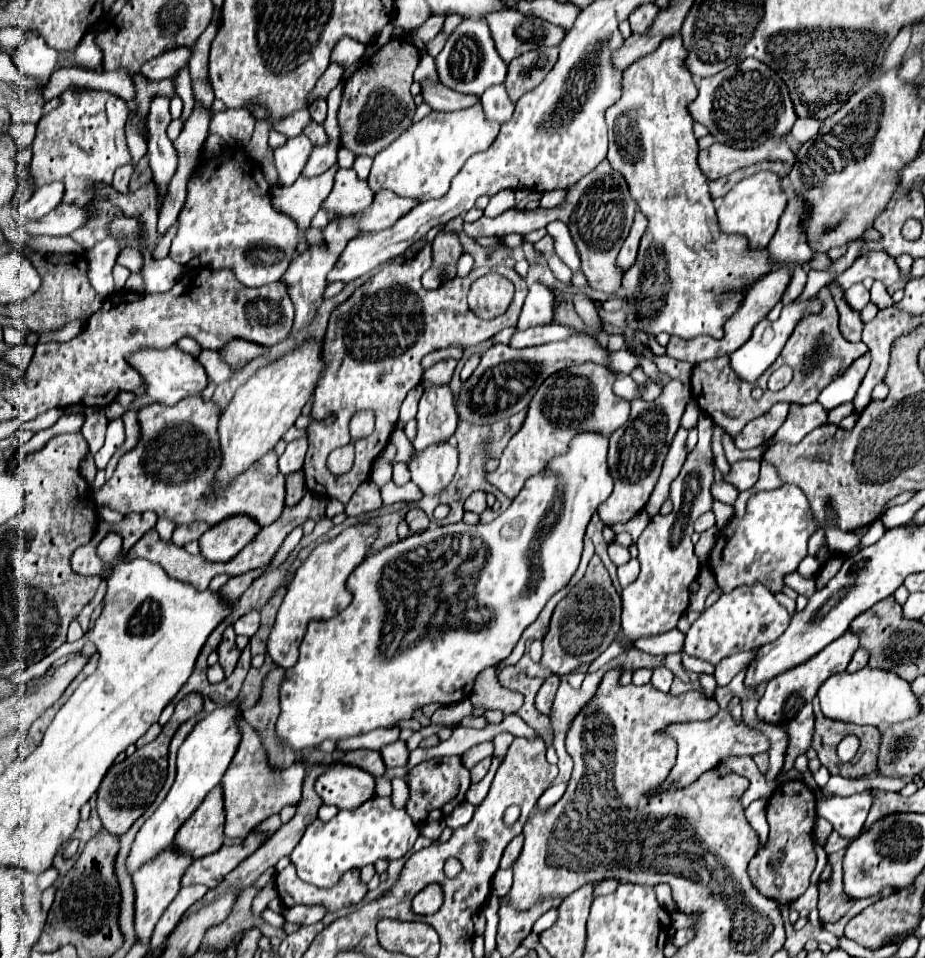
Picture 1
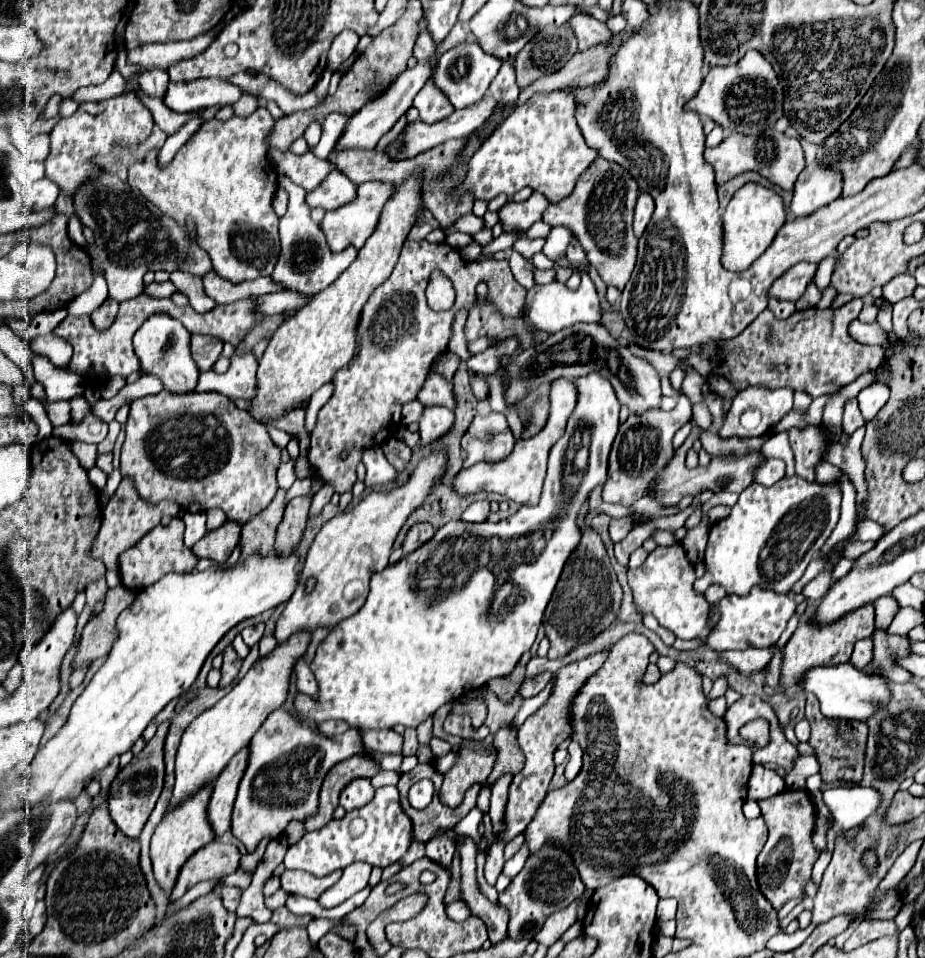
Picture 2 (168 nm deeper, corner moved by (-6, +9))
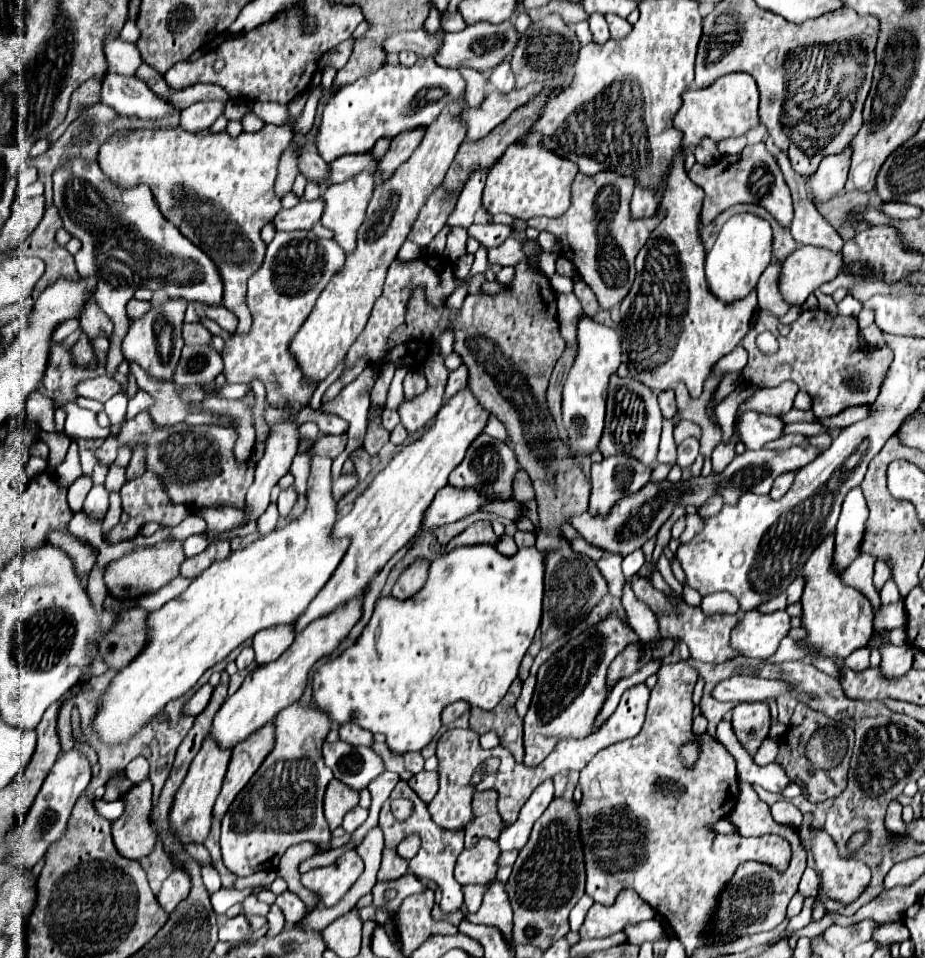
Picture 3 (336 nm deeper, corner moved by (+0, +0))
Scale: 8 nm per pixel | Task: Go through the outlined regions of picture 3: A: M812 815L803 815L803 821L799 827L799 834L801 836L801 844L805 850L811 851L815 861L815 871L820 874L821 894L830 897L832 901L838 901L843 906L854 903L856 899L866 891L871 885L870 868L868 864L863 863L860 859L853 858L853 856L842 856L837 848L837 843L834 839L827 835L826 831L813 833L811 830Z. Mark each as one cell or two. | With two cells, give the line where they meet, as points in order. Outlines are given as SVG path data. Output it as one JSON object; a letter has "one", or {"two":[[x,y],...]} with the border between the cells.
{"A":"one"}

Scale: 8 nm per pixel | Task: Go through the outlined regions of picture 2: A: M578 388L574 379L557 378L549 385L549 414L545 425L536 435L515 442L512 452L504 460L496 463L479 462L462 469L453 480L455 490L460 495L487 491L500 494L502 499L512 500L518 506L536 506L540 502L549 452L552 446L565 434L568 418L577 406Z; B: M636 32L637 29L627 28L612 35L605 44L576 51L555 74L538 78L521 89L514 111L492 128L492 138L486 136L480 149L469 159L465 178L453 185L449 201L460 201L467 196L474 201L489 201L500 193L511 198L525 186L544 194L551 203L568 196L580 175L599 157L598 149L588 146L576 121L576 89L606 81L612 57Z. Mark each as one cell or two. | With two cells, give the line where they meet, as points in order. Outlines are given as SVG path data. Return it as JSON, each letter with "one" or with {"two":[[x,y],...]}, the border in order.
{"A":"one","B":{"two":[[576,88],[564,87],[547,93],[535,92],[522,103],[515,105]]}}

